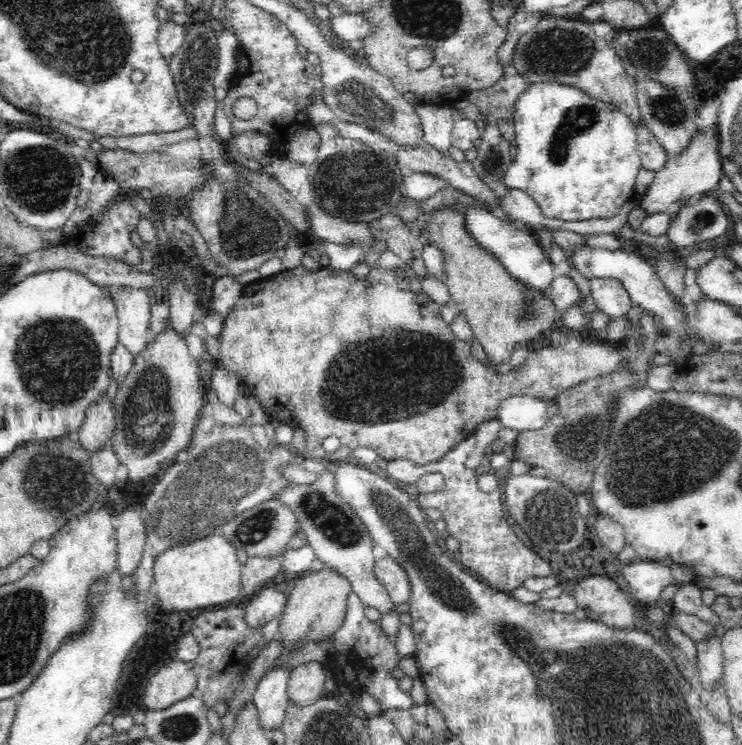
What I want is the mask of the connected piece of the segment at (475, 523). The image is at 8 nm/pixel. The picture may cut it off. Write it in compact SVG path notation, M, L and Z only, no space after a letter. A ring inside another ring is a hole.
M473 435L465 440L450 453L442 456L438 461L418 466L411 461L398 459L387 462L385 472L390 480L396 478L400 484L415 484L424 474L439 473L444 476L445 486L438 493L420 493L417 499L421 509L438 508L442 513L442 520L446 522L449 536L460 543L460 563L471 570L487 585L504 593L511 593L522 587L527 578L545 577L553 574L550 562L542 558L536 551L530 550L522 538L518 538L518 526L504 517L502 492L499 489L485 494L478 487L476 472L466 468L467 457L474 450L476 439Z

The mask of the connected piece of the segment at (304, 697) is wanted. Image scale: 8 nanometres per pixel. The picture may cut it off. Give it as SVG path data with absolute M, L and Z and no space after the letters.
M310 661L291 670L287 691L290 702L306 706L324 696L326 675L324 663Z

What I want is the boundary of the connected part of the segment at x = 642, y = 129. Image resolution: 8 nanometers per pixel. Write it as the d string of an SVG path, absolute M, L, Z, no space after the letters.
M641 121L636 124L637 151L641 163L646 170L657 173L664 168L668 158L666 149L658 142L658 139L650 132L650 129Z

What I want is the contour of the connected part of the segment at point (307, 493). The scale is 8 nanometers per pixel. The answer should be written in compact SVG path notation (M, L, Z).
M330 472L326 476L318 476L312 484L302 484L283 491L274 499L282 501L293 511L298 518L300 532L308 537L308 544L317 558L350 582L352 591L366 607L374 607L380 614L391 612L396 607L373 571L376 561L372 553L373 539L358 514L338 497L335 478L330 478Z

